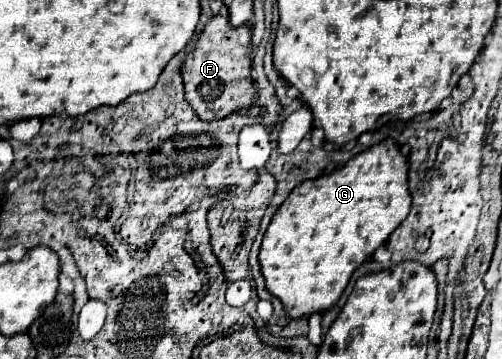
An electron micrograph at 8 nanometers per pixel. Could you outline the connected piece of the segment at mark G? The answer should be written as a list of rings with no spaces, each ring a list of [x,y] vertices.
[[[386,139],[370,149],[354,155],[346,165],[336,167],[332,173],[316,177],[316,181],[304,181],[290,191],[290,197],[282,203],[282,209],[272,217],[260,247],[260,269],[266,279],[266,289],[276,295],[290,317],[308,317],[330,309],[348,285],[350,275],[362,265],[402,223],[410,211],[408,191],[408,157],[400,153],[400,145],[394,139]]]

